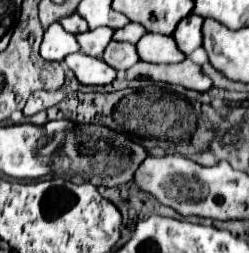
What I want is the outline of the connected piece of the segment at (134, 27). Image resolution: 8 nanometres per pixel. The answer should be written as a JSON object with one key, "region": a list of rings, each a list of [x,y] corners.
{"region":[[[127,23],[121,29],[113,31],[113,39],[115,41],[129,41],[129,43],[137,43],[137,39],[141,39],[141,35],[145,35],[147,31],[143,27],[139,27],[139,23]]]}

